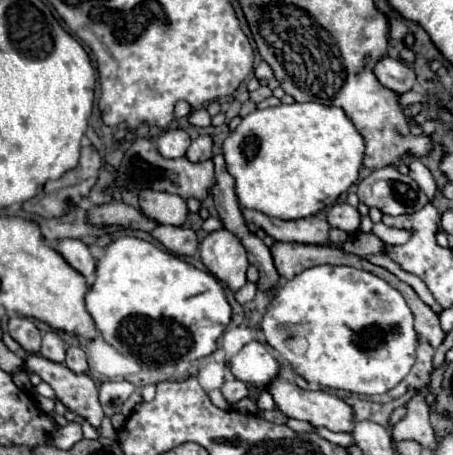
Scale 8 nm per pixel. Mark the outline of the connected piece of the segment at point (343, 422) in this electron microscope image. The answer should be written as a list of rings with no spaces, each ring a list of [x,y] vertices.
[[[280,366],[280,370],[278,370],[278,376],[268,384],[268,388],[266,388],[270,394],[272,394],[272,398],[274,398],[274,402],[276,402],[276,406],[288,416],[288,418],[296,418],[296,420],[306,420],[306,422],[310,422],[312,426],[326,426],[326,428],[330,428],[330,430],[334,430],[334,432],[350,432],[352,430],[352,408],[346,404],[346,402],[342,402],[340,398],[336,398],[336,396],[332,396],[332,394],[328,394],[328,392],[324,392],[324,390],[316,390],[316,392],[312,392],[312,390],[302,390],[296,382],[294,382],[294,370],[290,368],[290,366]]]

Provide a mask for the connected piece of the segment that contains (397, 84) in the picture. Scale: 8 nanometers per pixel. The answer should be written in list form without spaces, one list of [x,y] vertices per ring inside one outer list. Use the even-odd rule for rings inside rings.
[[[390,56],[382,58],[378,62],[378,66],[374,68],[374,72],[378,74],[378,80],[382,82],[382,86],[386,86],[398,94],[410,92],[416,82],[416,72],[412,68],[408,68],[404,62],[394,60]]]

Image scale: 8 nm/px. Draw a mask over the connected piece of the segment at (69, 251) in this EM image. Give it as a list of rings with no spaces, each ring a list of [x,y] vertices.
[[[58,240],[56,242],[56,252],[76,270],[80,272],[86,280],[94,276],[96,270],[96,260],[90,254],[88,246],[82,240]]]

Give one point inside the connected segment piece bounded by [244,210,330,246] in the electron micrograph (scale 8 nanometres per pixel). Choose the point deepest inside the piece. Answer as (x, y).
(313, 230)

